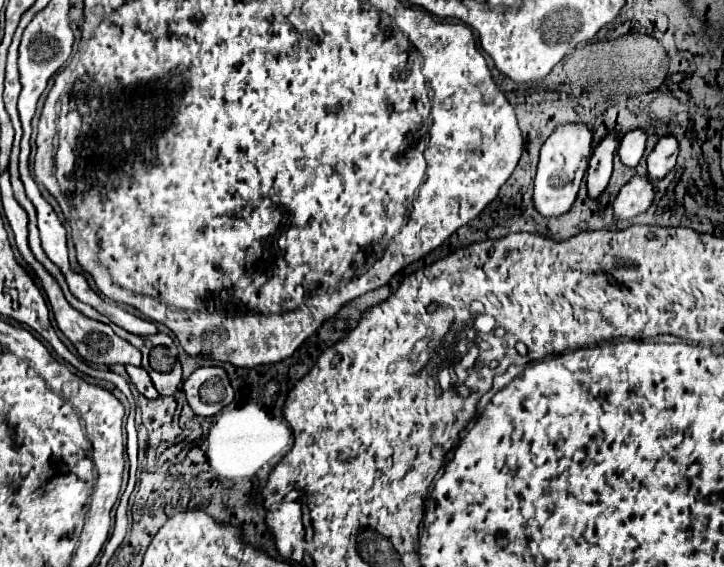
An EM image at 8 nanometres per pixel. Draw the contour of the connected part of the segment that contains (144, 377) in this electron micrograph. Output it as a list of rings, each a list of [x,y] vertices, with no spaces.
[[[127,366],[127,374],[131,378],[131,382],[135,384],[135,388],[139,390],[139,394],[143,394],[145,398],[149,400],[155,400],[159,396],[159,392],[155,390],[149,374],[143,370],[143,368],[137,368],[137,366]]]

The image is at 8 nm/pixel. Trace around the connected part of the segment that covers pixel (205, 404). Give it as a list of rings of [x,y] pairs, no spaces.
[[[219,366],[197,368],[183,384],[187,402],[197,416],[209,418],[233,402],[233,388],[227,372]]]

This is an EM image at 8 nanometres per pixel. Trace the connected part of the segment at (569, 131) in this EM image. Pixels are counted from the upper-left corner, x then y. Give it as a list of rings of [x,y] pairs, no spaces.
[[[563,124],[557,126],[555,132],[545,140],[541,148],[541,160],[537,166],[535,176],[535,208],[543,216],[559,216],[567,212],[575,198],[581,184],[581,178],[589,166],[589,156],[593,150],[593,128],[587,124]]]

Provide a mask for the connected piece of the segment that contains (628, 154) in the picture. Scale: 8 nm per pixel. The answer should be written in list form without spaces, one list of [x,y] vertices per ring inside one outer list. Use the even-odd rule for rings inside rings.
[[[635,128],[635,130],[629,130],[625,136],[623,136],[623,142],[621,142],[621,148],[619,148],[619,158],[625,166],[637,166],[643,152],[645,152],[645,142],[647,142],[647,132],[643,128]]]

